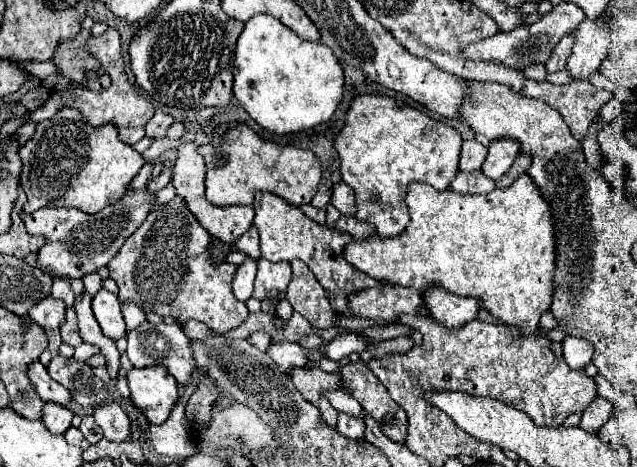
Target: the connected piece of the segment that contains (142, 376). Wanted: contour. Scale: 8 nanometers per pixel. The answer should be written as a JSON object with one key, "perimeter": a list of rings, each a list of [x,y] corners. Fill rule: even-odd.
{"perimeter":[[[162,364],[132,368],[128,374],[130,398],[136,408],[144,412],[150,424],[162,424],[170,416],[178,400],[178,382],[166,372]]]}

